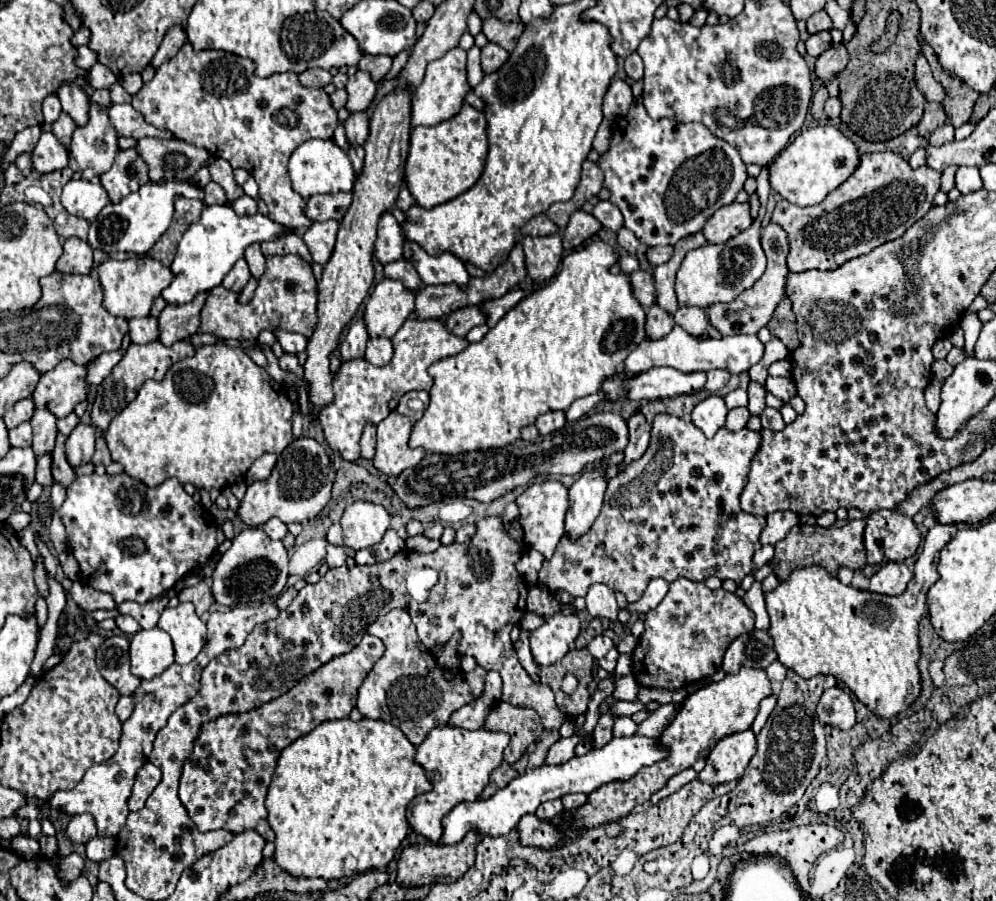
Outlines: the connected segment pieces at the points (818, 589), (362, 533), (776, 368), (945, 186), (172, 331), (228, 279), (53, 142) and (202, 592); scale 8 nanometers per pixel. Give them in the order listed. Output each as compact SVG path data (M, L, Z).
M936 523L924 541L922 555L914 565L914 579L908 583L906 591L898 597L888 597L872 591L860 591L852 585L844 585L838 577L832 577L824 567L810 565L804 569L796 569L788 579L780 581L780 585L764 593L766 607L770 615L770 637L774 639L774 651L778 653L778 661L796 671L800 677L810 679L814 675L834 675L844 681L856 697L878 717L894 717L908 709L908 705L920 695L920 673L918 673L918 621L928 613L926 595L928 589L938 581L938 561L940 549L948 545L952 539L950 525Z
M354 501L344 511L340 525L344 529L344 545L360 551L380 543L390 527L390 513L372 501Z
M782 359L774 362L768 368L768 374L774 377L789 377L792 375L792 365L789 360Z
M950 165L948 169L944 169L944 173L942 173L942 191L950 191L950 189L954 189L954 175L956 175L956 171L958 171L958 167L956 165Z
M198 293L190 303L184 305L166 305L160 313L160 341L164 345L172 345L182 339L190 339L198 333L200 327L200 311L208 299L208 293Z
M240 259L240 261L236 261L236 265L230 269L230 273L224 277L222 287L228 289L228 291L234 291L234 293L240 293L240 291L246 287L248 279L250 279L250 269L248 269L246 261Z
M42 131L42 137L32 153L32 167L38 173L52 173L68 165L68 149L56 139L52 131Z
M200 581L198 585L192 585L192 587L184 587L180 593L178 593L178 599L180 601L192 601L196 605L196 613L198 617L206 617L210 605L214 603L214 597L212 597L212 589L206 581Z

